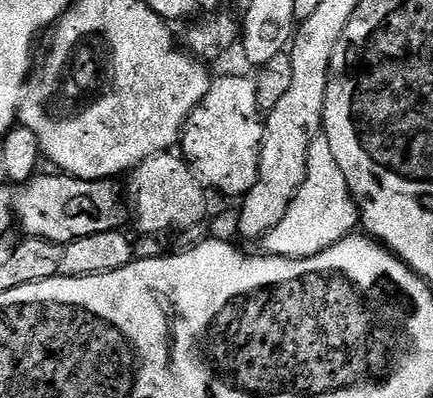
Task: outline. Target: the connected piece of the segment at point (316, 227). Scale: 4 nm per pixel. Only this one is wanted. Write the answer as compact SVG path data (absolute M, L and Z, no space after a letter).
M320 136L312 140L304 180L280 224L276 224L276 228L266 235L264 250L281 258L316 256L329 246L335 246L341 238L350 237L359 222L358 206L348 188L344 172L340 172L336 164L336 156L332 156L332 144L328 144L325 136Z

